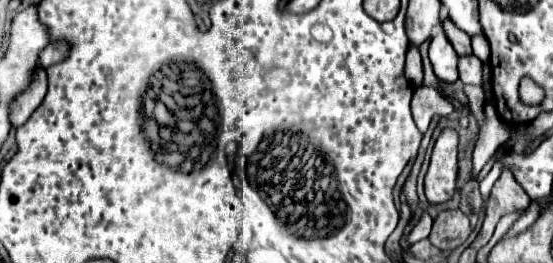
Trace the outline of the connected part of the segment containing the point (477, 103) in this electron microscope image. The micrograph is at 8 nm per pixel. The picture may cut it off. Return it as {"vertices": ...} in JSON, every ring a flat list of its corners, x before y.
{"vertices":[[465,84,463,86,467,98,469,98,469,106,479,122,479,126,485,122,485,114,483,114,483,88,481,86,471,86,471,84]]}

